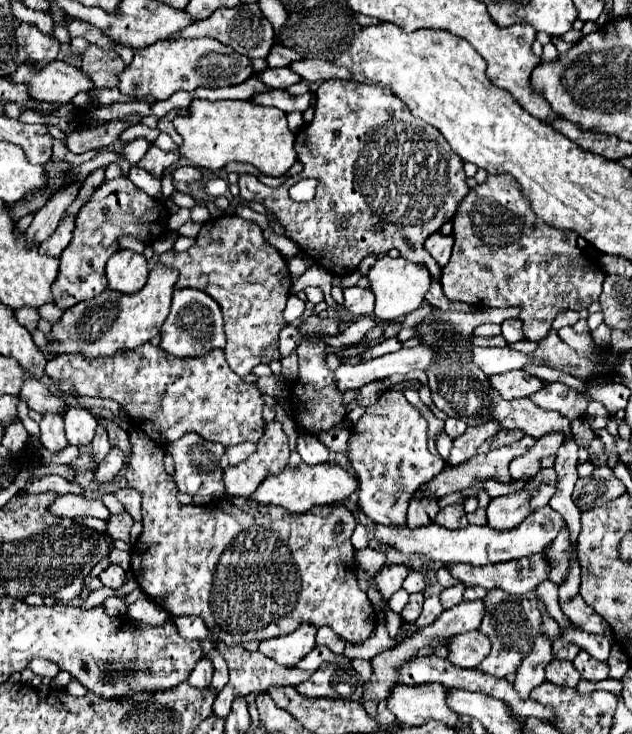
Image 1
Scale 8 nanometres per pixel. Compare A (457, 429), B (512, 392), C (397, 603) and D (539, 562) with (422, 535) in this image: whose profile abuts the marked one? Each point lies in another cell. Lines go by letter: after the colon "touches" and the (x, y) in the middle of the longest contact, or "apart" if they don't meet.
A: apart
B: apart
C: apart
D: touches (495, 563)

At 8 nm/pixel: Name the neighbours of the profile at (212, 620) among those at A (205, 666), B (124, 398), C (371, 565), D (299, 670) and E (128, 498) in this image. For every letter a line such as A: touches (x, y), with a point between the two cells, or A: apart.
A: apart
B: touches (148, 436)
C: touches (354, 559)
D: touches (230, 644)
E: touches (141, 500)

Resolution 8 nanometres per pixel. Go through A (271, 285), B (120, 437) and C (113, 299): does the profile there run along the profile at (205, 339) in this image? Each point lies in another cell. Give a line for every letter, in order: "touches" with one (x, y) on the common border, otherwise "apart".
A: touches (217, 304)
B: apart
C: touches (169, 311)

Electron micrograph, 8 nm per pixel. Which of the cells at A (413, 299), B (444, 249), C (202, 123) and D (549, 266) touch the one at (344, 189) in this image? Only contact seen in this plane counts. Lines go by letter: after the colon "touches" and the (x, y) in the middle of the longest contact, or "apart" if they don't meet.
A: touches (418, 263)
B: touches (429, 253)
C: touches (294, 147)
D: touches (460, 203)

